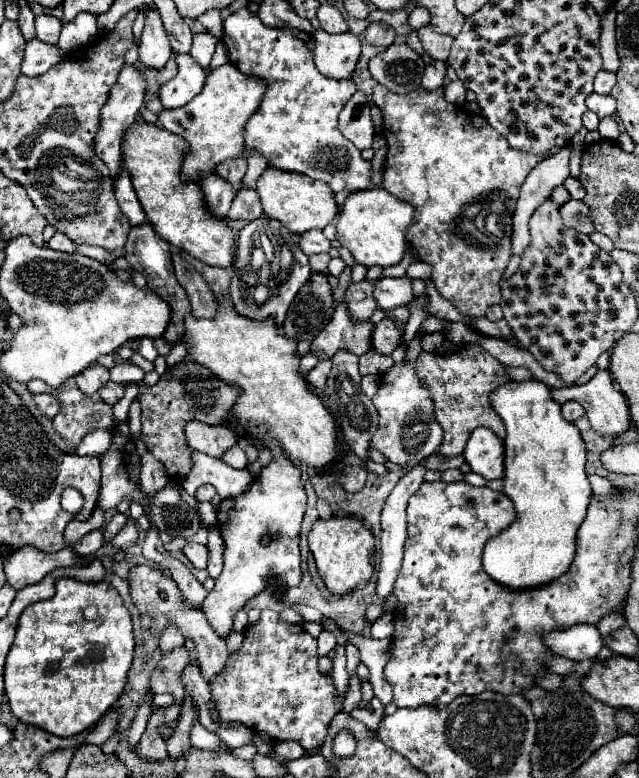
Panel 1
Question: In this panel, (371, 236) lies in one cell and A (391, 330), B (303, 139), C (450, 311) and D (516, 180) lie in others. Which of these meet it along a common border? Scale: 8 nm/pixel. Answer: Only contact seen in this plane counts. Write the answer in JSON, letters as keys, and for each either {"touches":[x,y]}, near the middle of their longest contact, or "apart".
{"A":"apart","B":{"touches":[362,190]},"C":"apart","D":{"touches":[403,202]}}

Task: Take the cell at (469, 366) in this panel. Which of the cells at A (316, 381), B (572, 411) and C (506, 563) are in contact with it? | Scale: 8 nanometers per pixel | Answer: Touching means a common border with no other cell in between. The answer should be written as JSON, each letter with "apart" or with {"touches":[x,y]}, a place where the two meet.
{"A":"apart","B":"apart","C":{"touches":[493,408]}}

